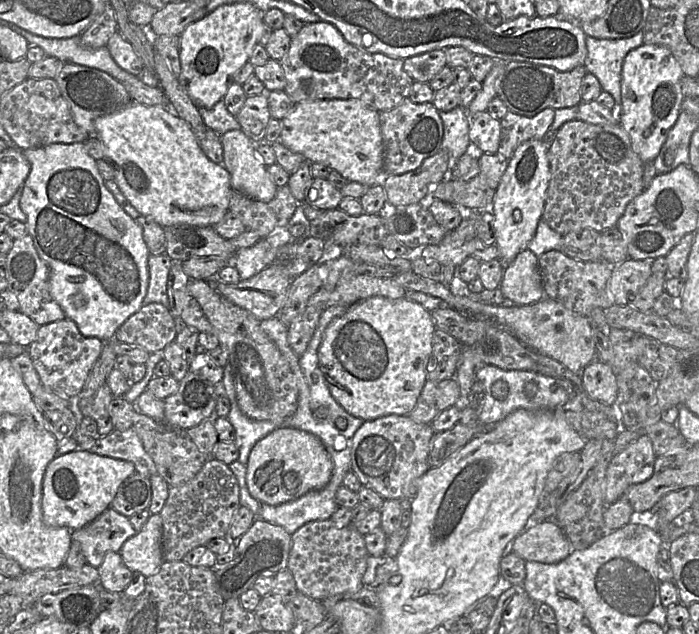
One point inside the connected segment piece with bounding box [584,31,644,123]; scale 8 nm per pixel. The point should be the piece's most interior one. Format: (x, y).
(605, 57)

